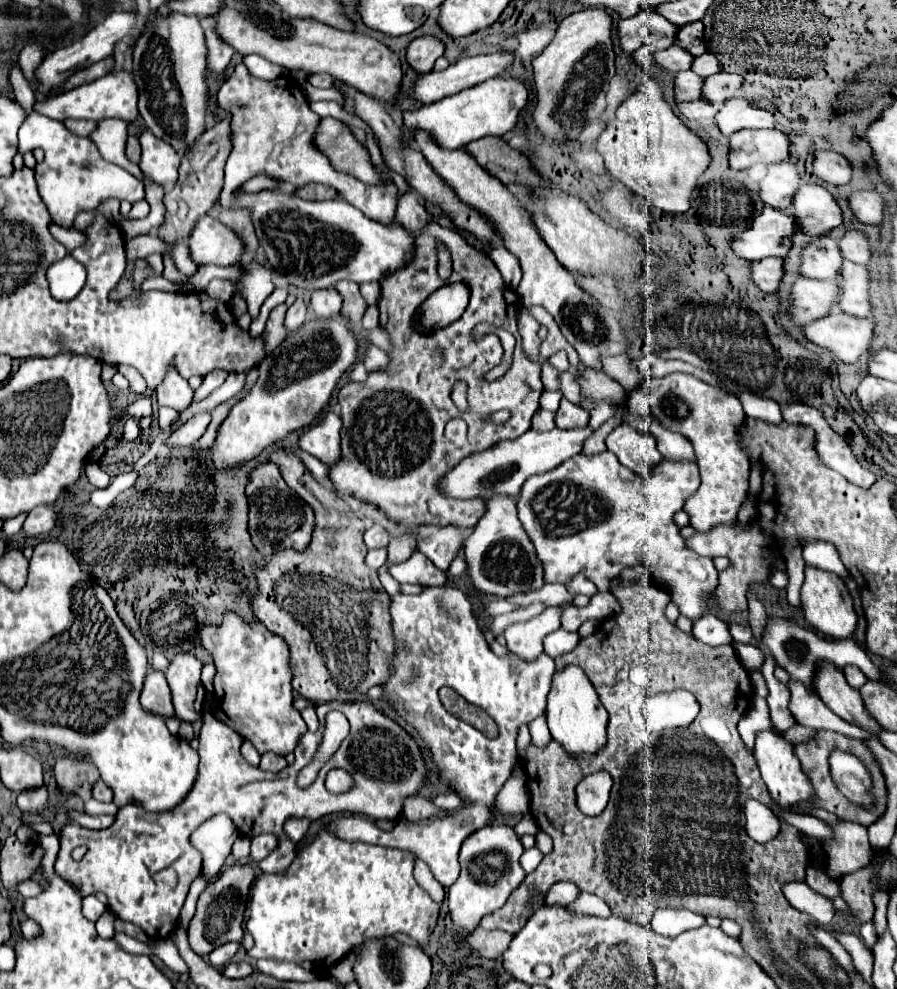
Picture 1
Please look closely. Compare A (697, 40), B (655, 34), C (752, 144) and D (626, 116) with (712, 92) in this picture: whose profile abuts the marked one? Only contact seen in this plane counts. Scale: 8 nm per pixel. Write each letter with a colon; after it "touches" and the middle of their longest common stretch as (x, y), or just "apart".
A: apart
B: apart
C: apart
D: apart

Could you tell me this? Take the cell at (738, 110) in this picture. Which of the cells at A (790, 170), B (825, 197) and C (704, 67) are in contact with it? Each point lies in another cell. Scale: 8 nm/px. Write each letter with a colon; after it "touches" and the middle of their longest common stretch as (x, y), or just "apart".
A: apart
B: apart
C: apart

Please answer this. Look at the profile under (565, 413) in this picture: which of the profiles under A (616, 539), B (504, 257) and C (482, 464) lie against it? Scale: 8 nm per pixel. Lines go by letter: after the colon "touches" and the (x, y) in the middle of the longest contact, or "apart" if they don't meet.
A: apart
B: apart
C: touches (571, 427)

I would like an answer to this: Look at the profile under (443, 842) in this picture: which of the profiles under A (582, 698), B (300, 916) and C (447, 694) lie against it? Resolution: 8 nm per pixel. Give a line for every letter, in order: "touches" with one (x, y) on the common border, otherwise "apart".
A: touches (549, 692)
B: touches (370, 843)
C: touches (466, 721)

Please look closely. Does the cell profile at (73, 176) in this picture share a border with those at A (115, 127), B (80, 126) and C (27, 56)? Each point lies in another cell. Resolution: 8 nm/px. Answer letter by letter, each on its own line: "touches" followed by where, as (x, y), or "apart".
A: touches (112, 161)
B: touches (73, 131)
C: touches (24, 75)

